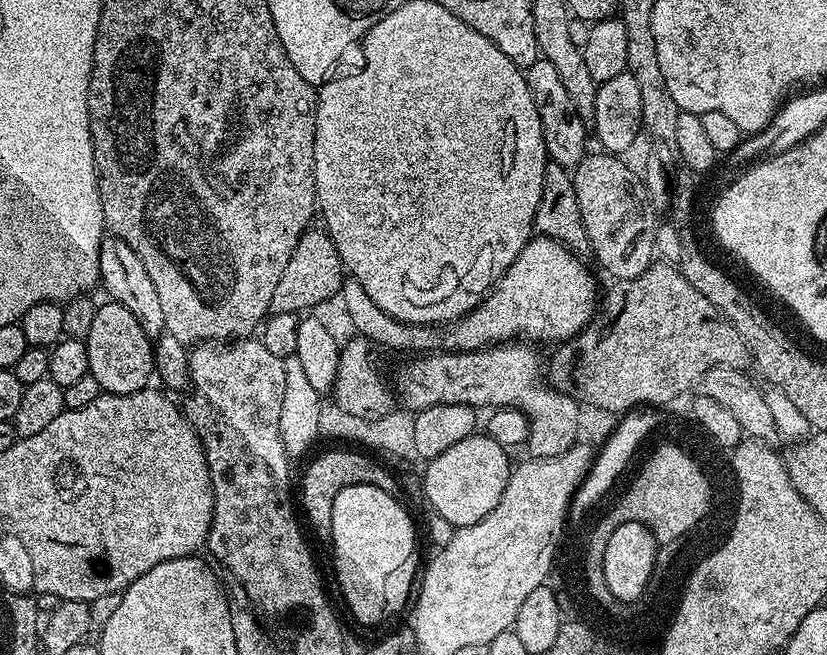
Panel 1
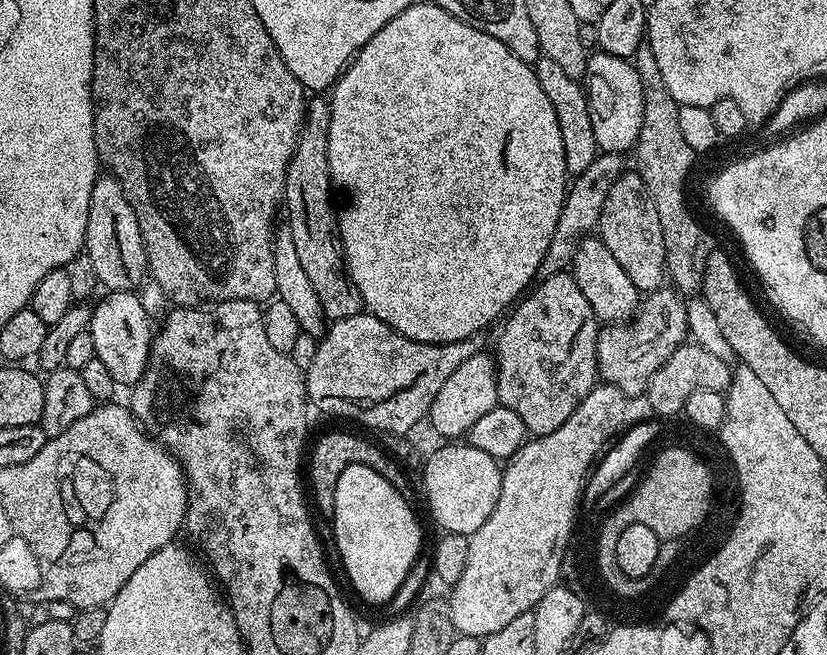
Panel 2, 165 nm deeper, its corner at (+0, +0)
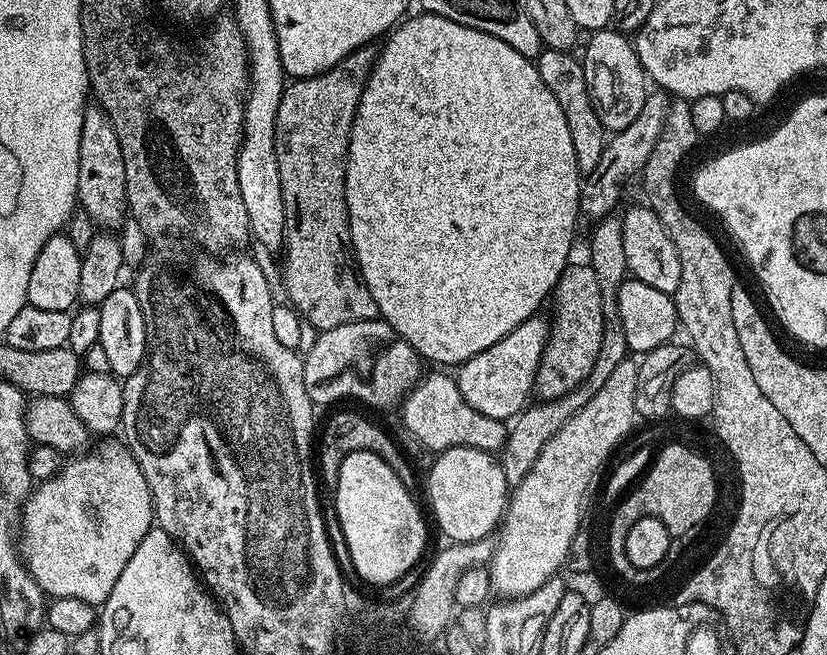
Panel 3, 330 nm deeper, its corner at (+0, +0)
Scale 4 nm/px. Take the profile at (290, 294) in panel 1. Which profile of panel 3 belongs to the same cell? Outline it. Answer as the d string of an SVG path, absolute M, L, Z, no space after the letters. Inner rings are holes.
M365 46L346 54L342 62L330 66L317 76L301 76L293 79L285 87L282 94L282 102L278 106L278 118L276 119L276 153L278 154L278 174L282 178L282 198L286 202L286 234L284 235L284 292L287 303L295 308L305 324L314 326L317 333L326 330L334 330L334 326L346 326L350 322L366 322L379 317L380 311L366 286L366 282L360 276L360 269L356 267L356 255L352 253L352 239L350 238L350 226L348 225L348 211L346 210L346 170L348 169L348 143L350 142L350 130L354 126L354 114L358 110L358 102L362 98L362 90L366 90L368 79L372 73L372 66L376 62L378 52L375 47Z

